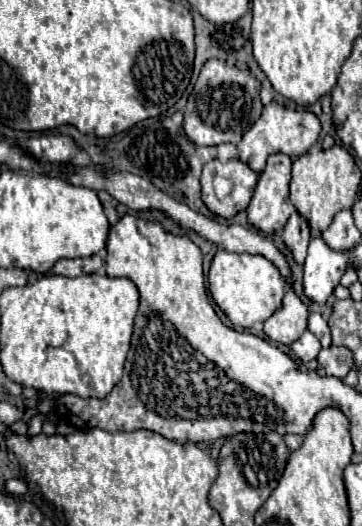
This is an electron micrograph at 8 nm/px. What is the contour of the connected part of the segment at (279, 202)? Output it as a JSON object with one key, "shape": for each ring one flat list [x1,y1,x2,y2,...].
{"shape":[[284,153,268,157,264,171,260,173,258,187,248,205,248,223,262,233,282,231,288,217,294,213,290,203,290,167,292,159]]}

